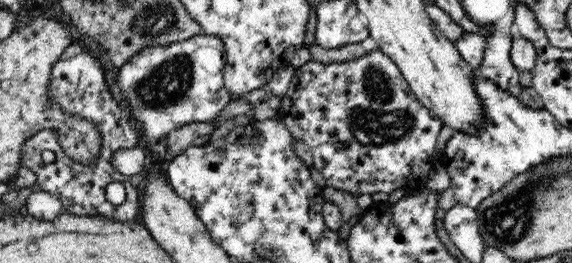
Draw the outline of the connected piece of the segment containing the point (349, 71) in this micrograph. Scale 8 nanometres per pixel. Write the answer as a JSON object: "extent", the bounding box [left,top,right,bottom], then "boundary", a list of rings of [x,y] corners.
{"extent":[281,51,443,194],"boundary":[[[370,51],[352,60],[344,63],[322,64],[316,61],[308,61],[301,67],[295,68],[296,72],[291,80],[291,86],[284,97],[281,98],[281,106],[285,109],[284,123],[288,131],[297,140],[303,140],[311,148],[313,154],[313,166],[322,172],[326,179],[326,186],[349,192],[350,194],[374,194],[374,192],[386,192],[390,194],[398,188],[407,190],[420,188],[424,184],[426,177],[437,160],[435,149],[437,138],[442,128],[443,122],[429,108],[426,108],[413,94],[412,89],[407,84],[404,76],[401,74],[399,66],[382,51]]]}

